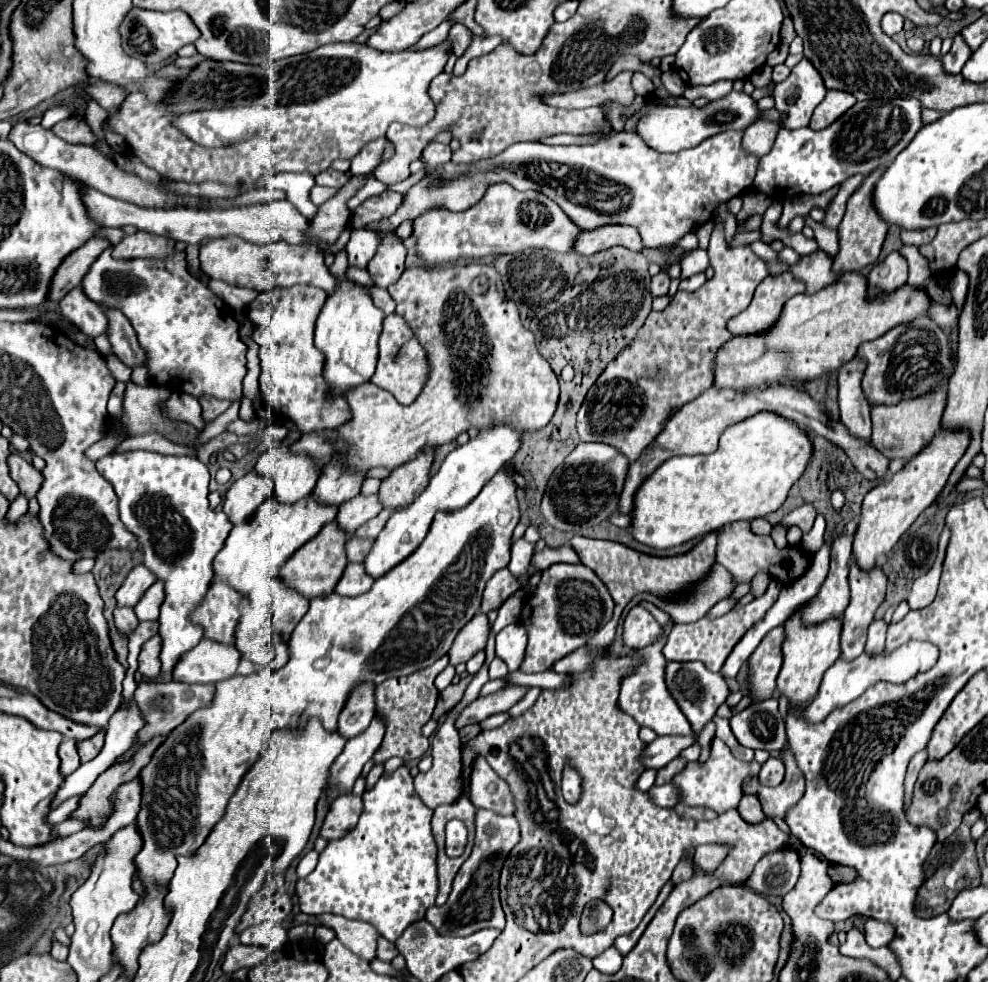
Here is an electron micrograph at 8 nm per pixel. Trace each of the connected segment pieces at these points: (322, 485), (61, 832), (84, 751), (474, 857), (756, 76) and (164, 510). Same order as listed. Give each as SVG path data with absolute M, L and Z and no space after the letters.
M332 459L318 477L312 495L322 505L342 505L360 493L362 481L364 473L348 473L340 463L336 463L336 459Z
M68 819L68 821L58 823L56 827L52 827L54 835L58 835L58 837L66 837L66 835L72 835L76 831L82 831L82 829L84 829L84 823L82 821L74 821L74 819Z
M100 729L96 735L92 735L92 739L84 739L84 741L76 741L78 745L78 755L80 755L80 761L86 763L90 759L94 759L102 745L104 745L104 737L106 737L106 729Z
M476 809L476 837L470 857L460 867L448 901L442 907L432 907L426 911L426 921L436 927L440 935L472 935L480 929L504 927L504 911L498 899L498 877L504 859L520 839L518 821L514 817L502 817L488 809Z
M764 65L750 76L750 81L756 88L761 88L772 81L772 67Z
M132 451L132 455L106 455L96 461L116 495L120 519L142 545L144 565L164 583L166 599L160 609L162 671L172 673L182 653L196 647L202 627L192 623L192 611L202 603L212 581L212 559L222 549L232 525L224 513L214 513L208 503L208 467L198 459Z

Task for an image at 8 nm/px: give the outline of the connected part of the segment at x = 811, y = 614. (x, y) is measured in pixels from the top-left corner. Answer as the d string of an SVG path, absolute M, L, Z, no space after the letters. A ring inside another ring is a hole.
M840 535L830 549L830 571L820 591L804 605L802 625L818 625L826 619L840 619L850 603L848 565L852 559L852 537Z

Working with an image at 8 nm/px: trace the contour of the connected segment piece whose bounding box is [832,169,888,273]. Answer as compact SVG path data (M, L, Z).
M876 169L872 171L872 175L868 175L864 179L864 183L852 193L852 197L848 199L848 205L846 205L846 213L844 213L844 219L838 227L838 243L840 243L840 249L834 257L834 263L832 263L832 271L834 273L844 273L844 271L862 271L864 267L876 263L878 255L880 255L880 249L882 249L882 243L884 243L884 237L886 237L886 231L888 231L888 225L884 225L884 221L878 217L878 213L874 211L872 207L872 189L876 185L876 181L880 179L880 175L884 173L884 169Z

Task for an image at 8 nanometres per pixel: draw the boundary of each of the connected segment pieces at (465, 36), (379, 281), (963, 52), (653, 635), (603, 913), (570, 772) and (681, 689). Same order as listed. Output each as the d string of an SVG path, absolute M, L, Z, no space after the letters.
M454 23L450 27L450 33L448 33L446 41L452 45L452 51L456 53L456 57L460 57L470 43L470 31L462 23Z
M386 235L376 255L370 259L366 267L374 285L386 289L392 283L396 283L404 271L404 257L406 257L406 249L394 237Z
M958 33L952 41L952 49L942 57L942 63L944 63L944 69L948 73L960 73L966 59L972 55L972 49L968 47L968 43L964 43L964 37Z
M632 607L624 619L622 643L630 649L644 649L664 637L660 623L652 623L652 617L642 607Z
M592 899L582 911L580 917L580 931L582 935L592 935L596 931L602 931L612 921L612 909L602 903L602 899Z
M566 767L564 777L562 777L562 793L564 793L566 801L574 803L580 797L580 783L582 783L580 775L574 769Z
M666 661L666 685L670 695L680 705L682 713L688 715L688 721L692 723L694 731L700 731L716 713L718 705L726 701L730 689L720 673L712 673L704 667L704 663L674 663Z

